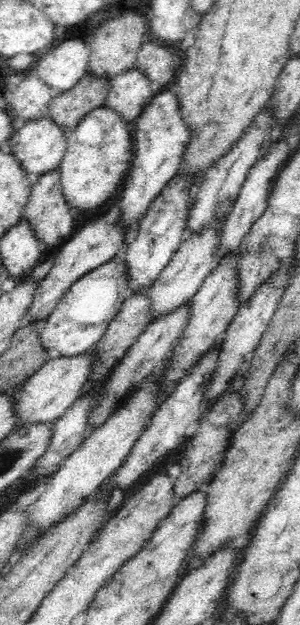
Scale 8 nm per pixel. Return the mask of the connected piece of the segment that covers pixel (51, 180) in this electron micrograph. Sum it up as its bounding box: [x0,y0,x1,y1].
[22,168,76,250]

